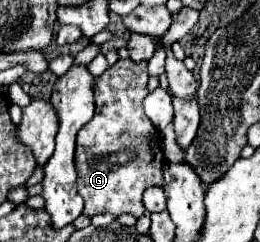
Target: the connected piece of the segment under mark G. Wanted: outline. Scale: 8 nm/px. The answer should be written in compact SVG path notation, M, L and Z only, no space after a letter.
M118 60L114 66L110 66L102 76L96 78L96 112L94 118L78 132L76 140L76 170L78 170L78 192L84 198L84 214L96 216L110 212L114 216L120 214L144 214L142 194L150 186L162 186L164 188L164 154L160 146L160 132L154 128L154 124L146 118L142 102L148 94L148 72L146 62L134 64L132 60Z

